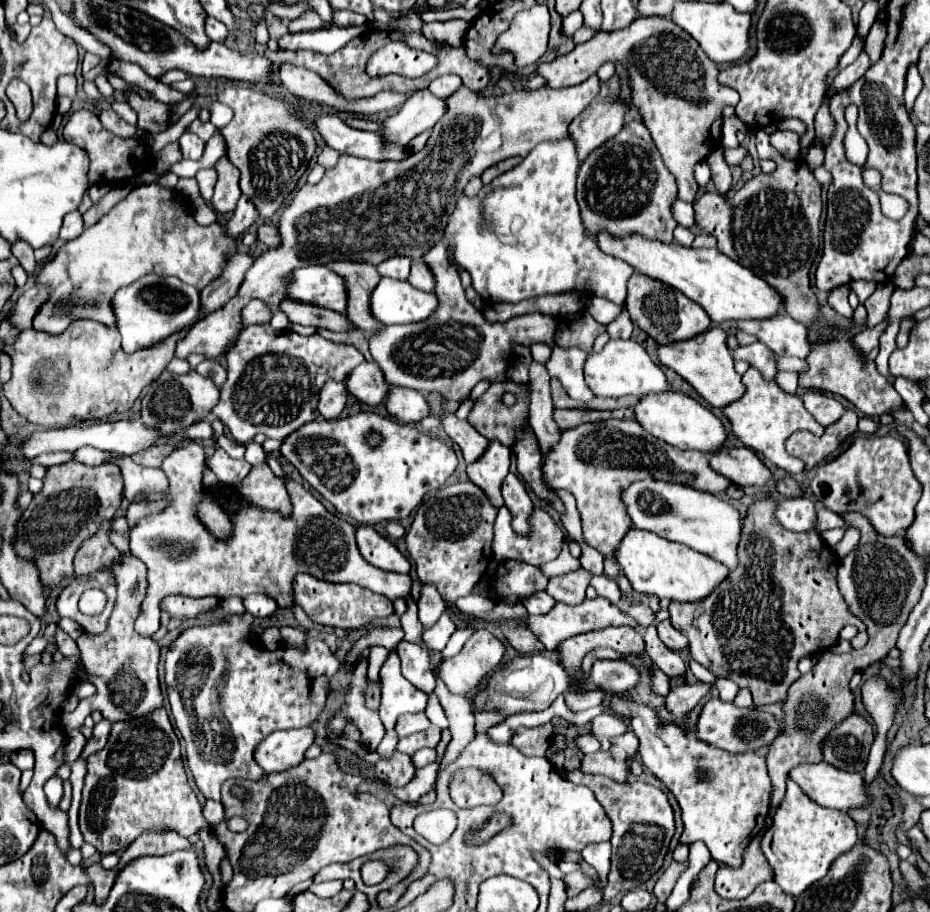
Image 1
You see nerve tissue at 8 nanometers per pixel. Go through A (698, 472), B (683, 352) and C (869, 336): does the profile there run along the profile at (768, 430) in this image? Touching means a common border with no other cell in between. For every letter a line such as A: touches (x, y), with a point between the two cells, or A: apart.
A: apart
B: touches (737, 398)
C: apart

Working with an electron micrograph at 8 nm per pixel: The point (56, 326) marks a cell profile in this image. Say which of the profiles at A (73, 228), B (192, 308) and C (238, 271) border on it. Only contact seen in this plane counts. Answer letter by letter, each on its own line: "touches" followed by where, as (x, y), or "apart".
A: touches (77, 236)
B: touches (143, 276)
C: touches (216, 277)

